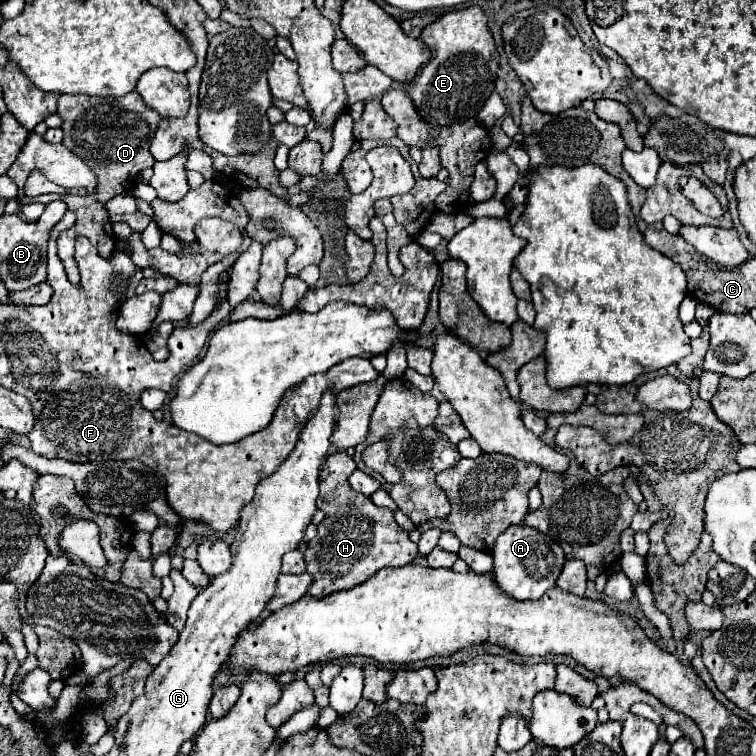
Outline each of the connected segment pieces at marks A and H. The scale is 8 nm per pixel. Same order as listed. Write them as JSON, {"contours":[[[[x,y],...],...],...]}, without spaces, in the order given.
{"contours":[[[[524,525],[508,527],[506,533],[498,537],[498,543],[494,545],[494,551],[490,551],[490,555],[494,559],[494,581],[506,595],[514,597],[516,601],[540,599],[550,587],[556,585],[556,579],[564,565],[562,547],[540,531]]],[[[338,451],[328,455],[320,471],[320,495],[316,507],[324,511],[324,519],[318,525],[318,537],[308,541],[308,549],[304,551],[306,573],[312,575],[308,595],[316,599],[352,589],[380,569],[404,567],[418,555],[416,543],[412,543],[408,533],[396,525],[392,511],[376,507],[370,497],[354,491],[348,485],[348,475],[354,469],[354,459],[348,453]]]]}

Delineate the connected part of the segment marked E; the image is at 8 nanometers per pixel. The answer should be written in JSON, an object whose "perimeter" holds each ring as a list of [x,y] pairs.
{"perimeter":[[[480,7],[454,9],[436,23],[424,27],[420,39],[430,47],[432,59],[410,81],[406,93],[430,127],[442,129],[464,121],[476,121],[478,111],[494,91],[498,51]]]}

